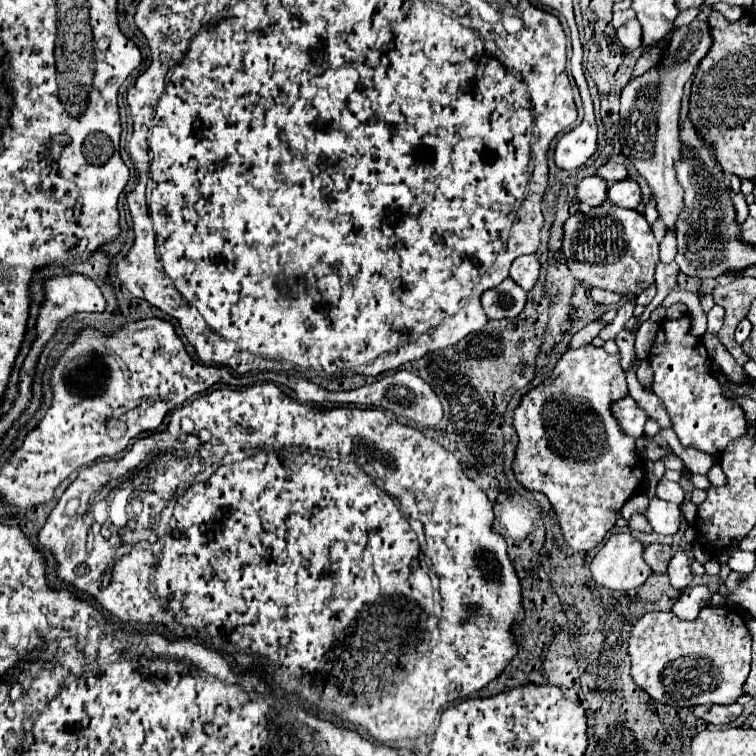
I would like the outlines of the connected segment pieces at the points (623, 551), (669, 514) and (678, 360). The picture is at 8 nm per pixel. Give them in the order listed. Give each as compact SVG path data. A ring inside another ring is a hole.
M630 533L610 535L590 563L594 581L616 591L642 585L652 573L652 569L642 559L642 551L644 545Z
M648 459L646 461L646 481L644 481L642 493L650 499L650 503L648 503L644 517L652 525L654 533L674 535L680 529L680 507L676 503L668 503L668 501L658 499L656 485L658 485L658 481L654 477L654 461Z
M690 315L664 321L660 337L654 339L650 351L650 365L654 371L652 391L658 395L668 411L672 429L684 447L708 453L714 463L720 463L728 443L748 435L748 421L744 409L724 395L722 385L712 373L712 361L702 339L690 335Z

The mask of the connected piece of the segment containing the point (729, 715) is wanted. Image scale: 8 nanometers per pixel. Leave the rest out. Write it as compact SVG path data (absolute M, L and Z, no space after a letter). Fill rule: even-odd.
M708 705L708 707L694 707L694 715L704 719L712 725L728 725L742 713L742 705Z

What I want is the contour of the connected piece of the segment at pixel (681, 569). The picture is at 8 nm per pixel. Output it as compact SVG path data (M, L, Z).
M678 551L672 557L672 561L668 565L668 579L676 591L684 591L690 585L692 571L690 571L690 559L686 553Z

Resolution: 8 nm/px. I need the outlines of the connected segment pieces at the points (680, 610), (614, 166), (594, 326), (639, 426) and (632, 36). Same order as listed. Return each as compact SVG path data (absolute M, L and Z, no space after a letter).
M696 585L684 591L672 605L672 613L680 619L696 619L702 607L708 607L712 591L706 585Z
M606 163L606 165L602 165L602 167L596 171L596 175L602 177L604 181L608 181L608 183L616 183L616 181L626 179L626 177L628 177L628 171L626 171L626 167L620 165L620 163Z
M592 321L592 323L588 323L584 329L580 329L576 335L572 335L572 339L570 339L570 349L576 349L576 347L582 347L582 345L588 345L588 343L592 343L592 339L600 333L600 329L604 327L606 323L604 321Z
M626 395L624 399L618 399L612 405L612 415L616 415L620 429L624 429L624 435L638 439L644 433L644 423L648 417L630 395Z
M630 19L628 23L624 23L618 31L618 41L628 49L628 51L634 51L642 45L642 31L640 31L640 23L638 19Z

